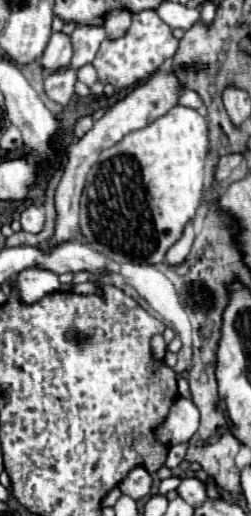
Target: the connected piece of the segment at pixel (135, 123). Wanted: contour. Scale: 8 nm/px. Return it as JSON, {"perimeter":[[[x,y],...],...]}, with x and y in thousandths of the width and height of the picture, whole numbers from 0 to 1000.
{"perimeter":[[[629,136],[614,140],[574,163],[542,167],[510,186],[494,186],[478,198],[462,198],[390,236],[375,236],[375,248],[319,267],[303,279],[279,283],[279,298],[271,298],[271,322],[255,329],[255,341],[239,349],[239,360],[223,368],[223,407],[231,407],[231,426],[223,426],[223,450],[215,457],[183,469],[183,481],[207,481],[215,473],[263,469],[279,465],[287,450],[311,438],[311,395],[319,395],[319,380],[327,380],[327,364],[343,353],[343,337],[367,326],[375,310],[390,310],[398,295],[422,283],[454,283],[470,271],[486,271],[486,264],[502,264],[510,256],[534,256],[550,248],[574,248],[582,240],[598,240],[598,233],[622,233],[629,225],[661,221],[685,205],[709,202],[717,178],[733,174],[717,151],[701,147],[701,140],[653,140]]]}

